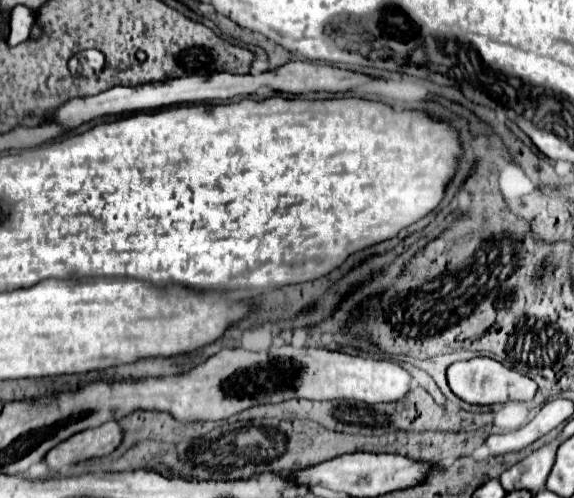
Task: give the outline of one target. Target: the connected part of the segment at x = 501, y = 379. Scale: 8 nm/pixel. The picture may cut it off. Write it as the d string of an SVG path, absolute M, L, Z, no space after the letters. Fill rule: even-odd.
M475 357L471 361L453 363L447 369L447 381L449 381L451 391L459 399L467 403L475 403L475 405L495 405L495 403L505 403L509 399L511 401L531 401L537 393L537 383L533 379L513 369L507 369L505 365L489 357Z

